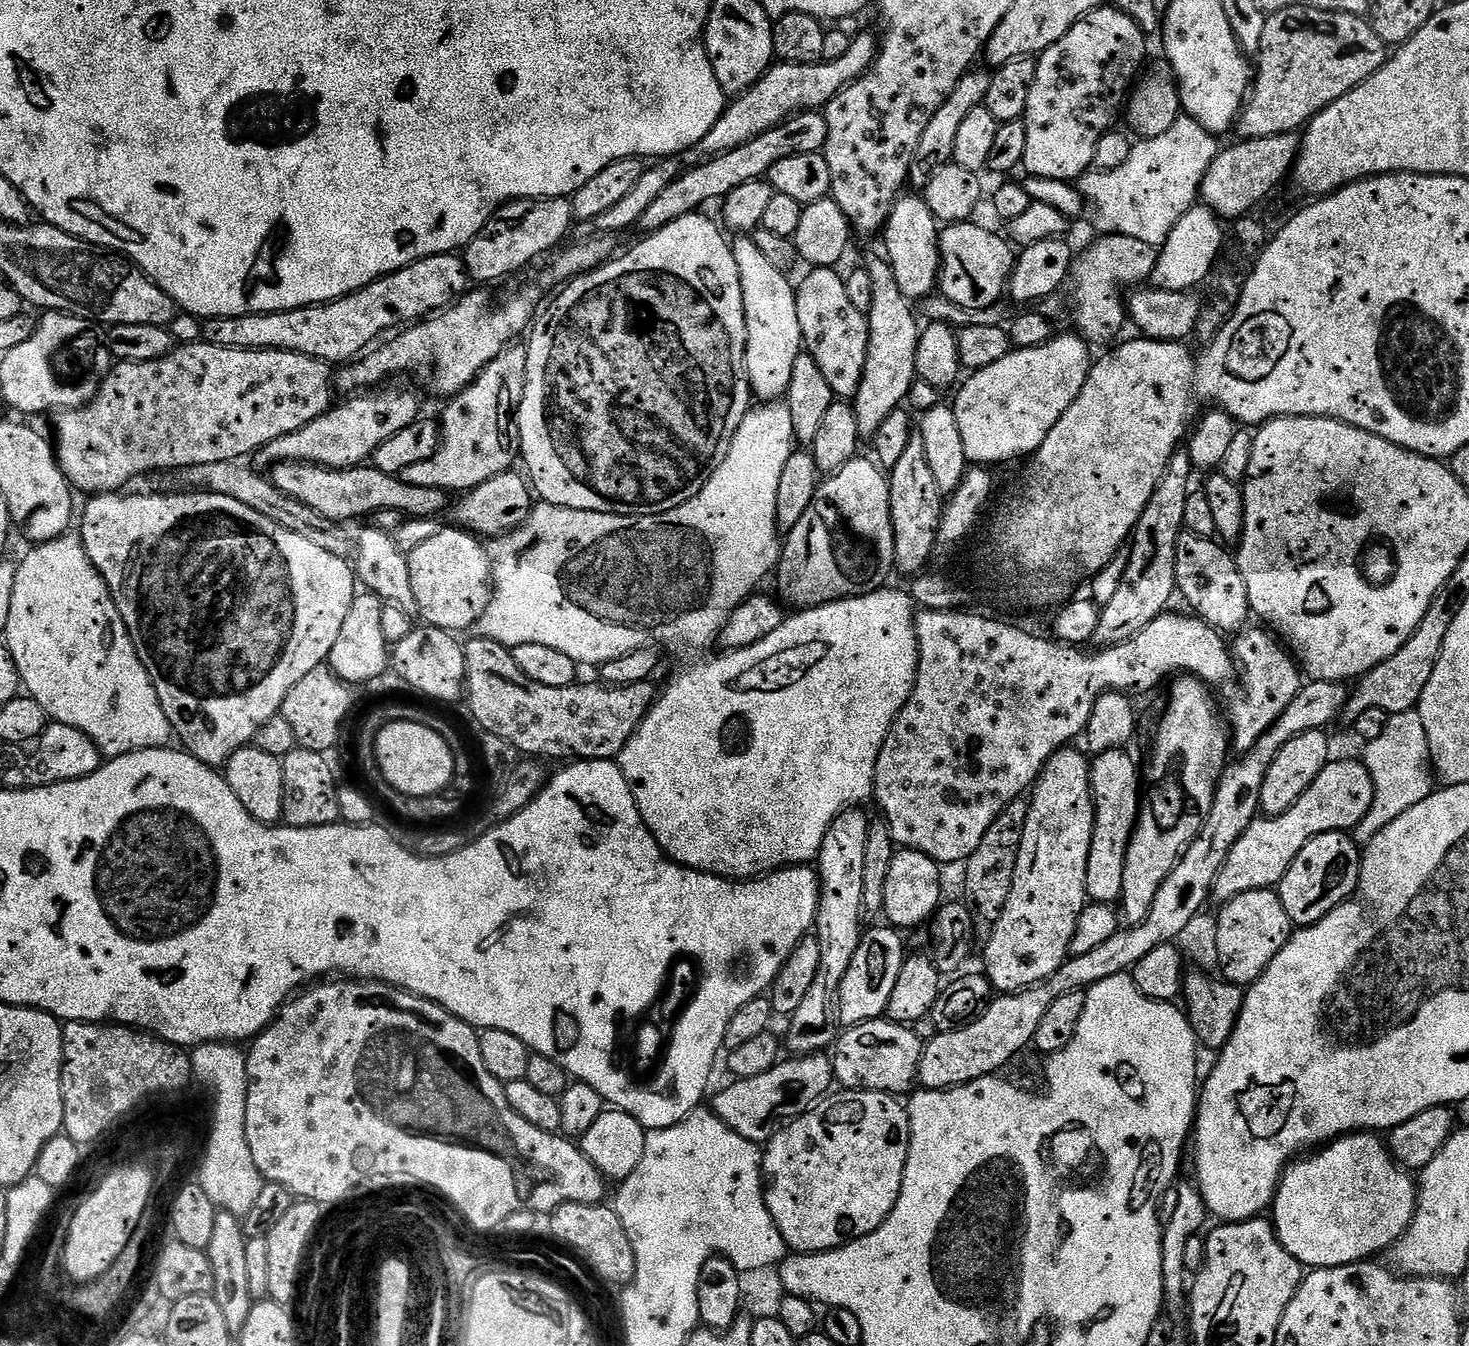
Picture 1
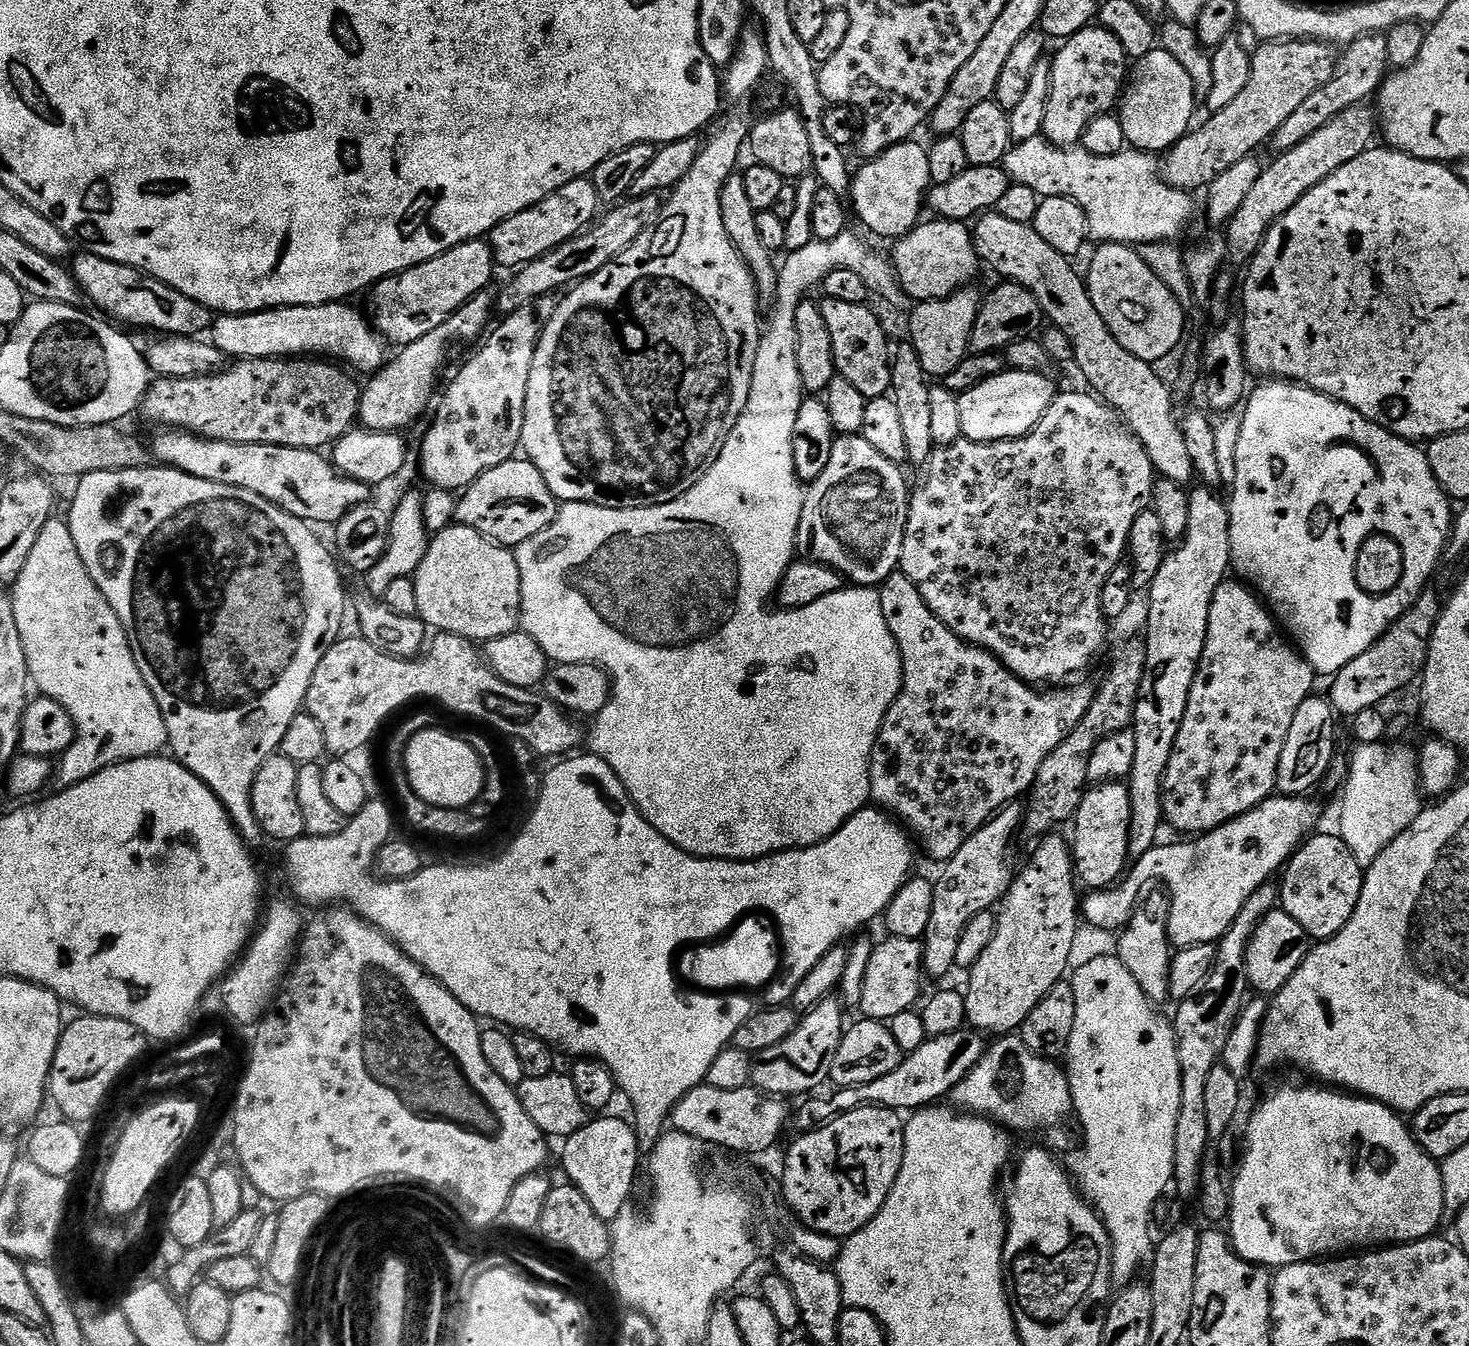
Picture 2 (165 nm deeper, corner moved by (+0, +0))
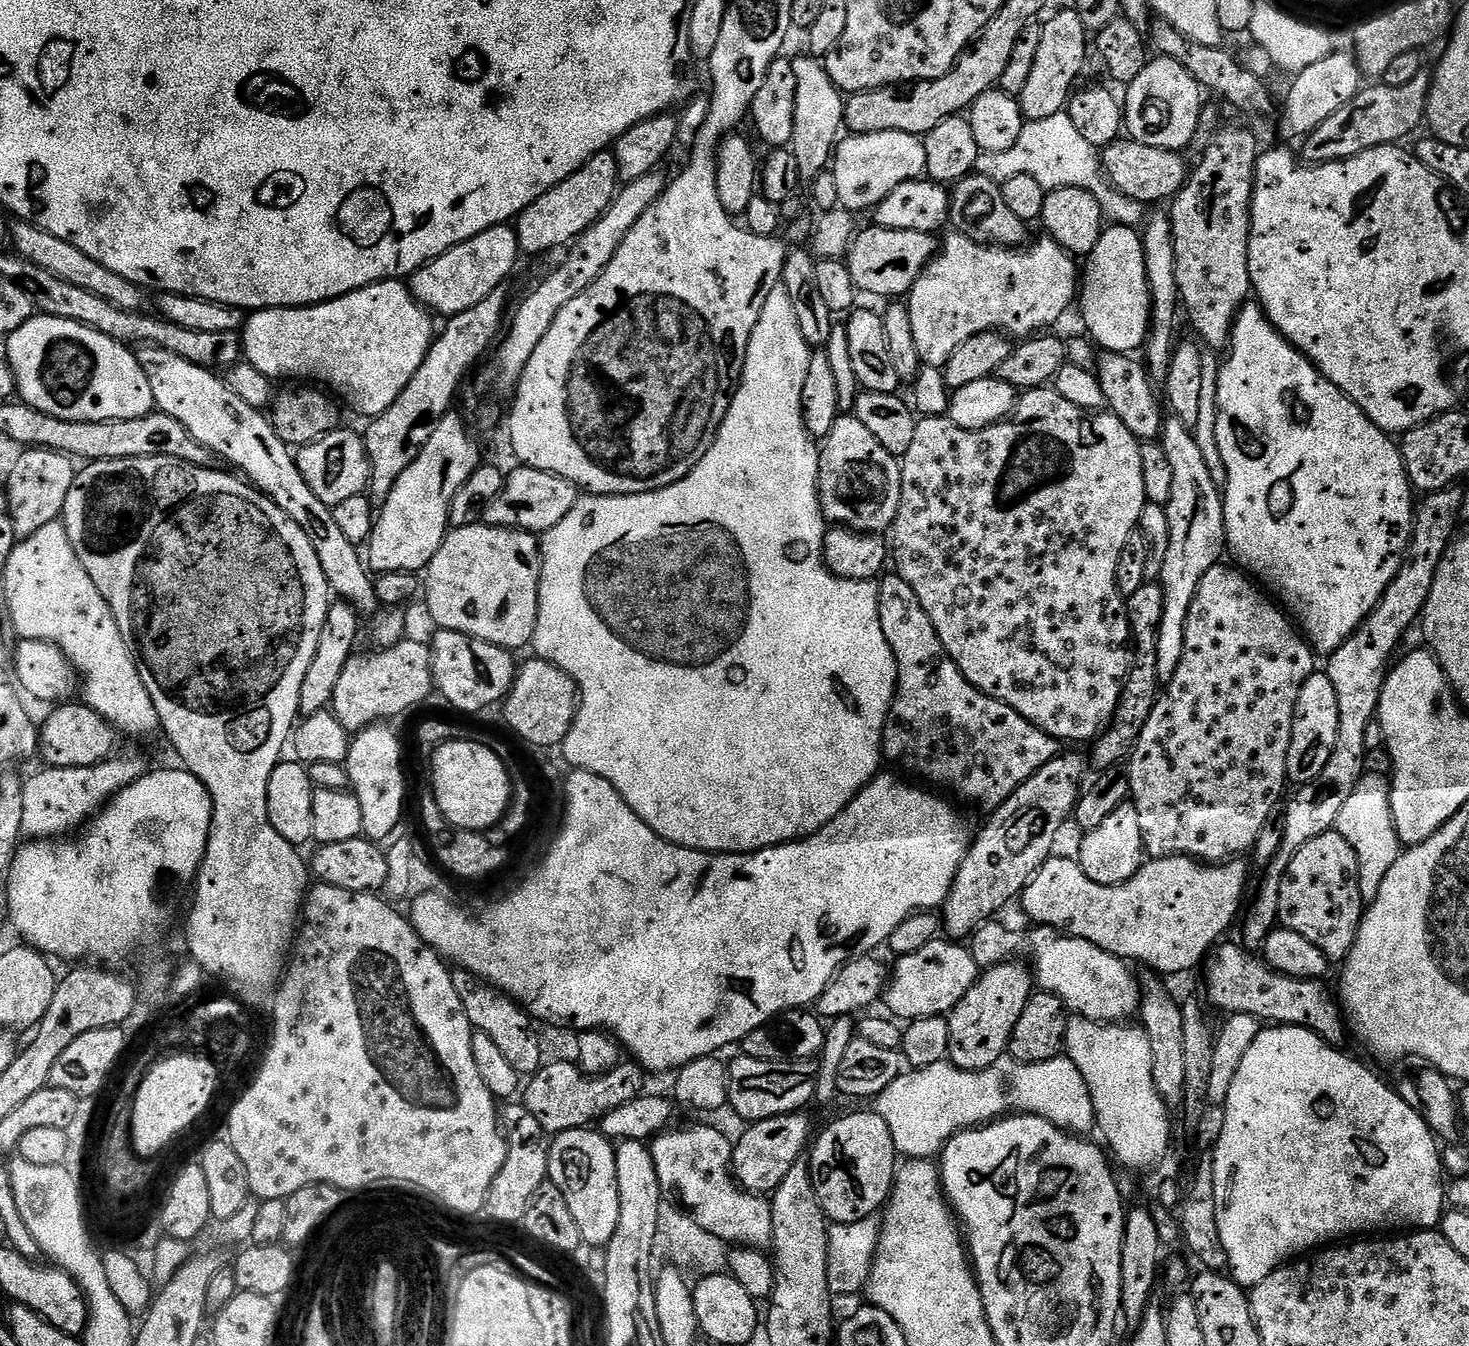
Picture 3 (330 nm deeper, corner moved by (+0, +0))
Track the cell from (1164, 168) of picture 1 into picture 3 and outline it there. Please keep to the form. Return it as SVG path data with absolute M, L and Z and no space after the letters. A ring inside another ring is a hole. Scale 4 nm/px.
M1067 111L1054 114L1050 118L1038 118L1037 120L1027 121L1022 134L1018 134L1018 142L1014 142L1014 146L1010 146L1010 150L981 152L974 172L975 175L990 178L999 185L1010 182L1010 178L1014 178L1018 174L1030 174L1030 178L1034 178L1038 182L1038 186L1042 186L1046 190L1054 188L1081 188L1087 192L1093 192L1104 211L1105 217L1112 224L1136 226L1146 216L1145 205L1140 204L1136 200L1131 200L1129 196L1123 196L1121 192L1116 191L1108 183L1102 171L1102 160L1098 155L1097 149L1093 148L1090 142L1086 142L1086 138L1082 138L1080 131L1074 127L1074 122L1070 122Z

